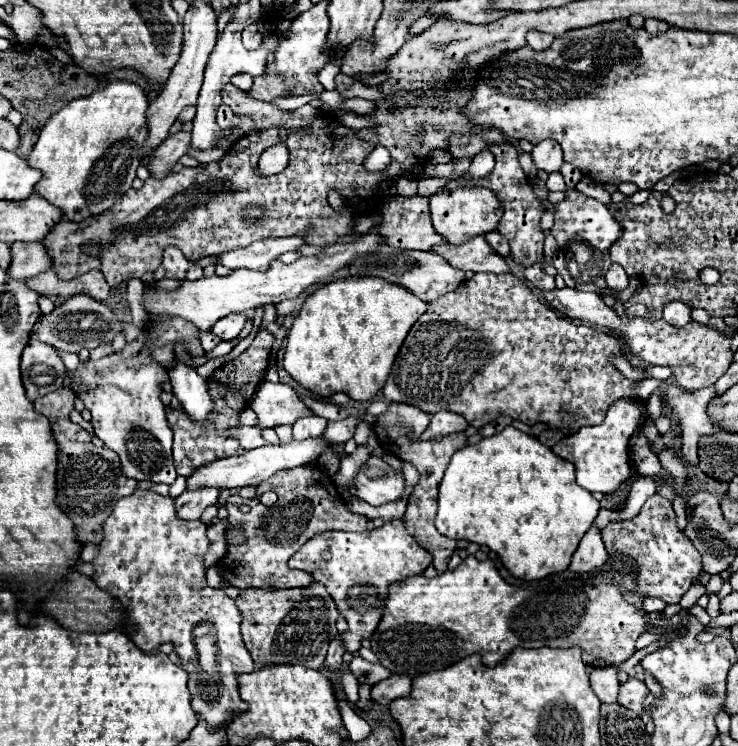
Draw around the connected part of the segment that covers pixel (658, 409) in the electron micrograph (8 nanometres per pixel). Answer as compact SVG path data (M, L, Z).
M655 390L646 403L646 410L648 412L648 415L653 420L656 420L661 416L663 409L662 403L663 401L661 392L659 390Z

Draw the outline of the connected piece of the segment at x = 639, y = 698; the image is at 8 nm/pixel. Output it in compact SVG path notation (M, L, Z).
M628 678L624 684L620 684L618 702L620 702L620 706L640 714L642 712L642 702L644 702L646 694L648 694L648 688L646 688L646 684L642 680Z

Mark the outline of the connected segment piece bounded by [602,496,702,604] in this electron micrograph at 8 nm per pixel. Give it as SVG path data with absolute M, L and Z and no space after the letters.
M650 496L640 514L632 520L610 522L602 530L602 540L608 554L626 556L634 562L636 570L636 592L642 598L660 598L666 604L678 604L680 598L694 584L698 574L702 572L702 558L694 544L684 536L676 526L676 514L672 510L672 502L662 496Z

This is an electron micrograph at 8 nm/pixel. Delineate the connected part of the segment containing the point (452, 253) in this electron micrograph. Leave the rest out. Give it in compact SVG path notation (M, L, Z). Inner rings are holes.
M476 236L476 240L468 240L468 244L452 246L452 244L440 244L432 248L438 256L442 256L450 266L464 270L464 272L492 272L492 274L504 274L508 272L508 262L502 256L496 256L492 252L490 244L486 244L484 236Z

